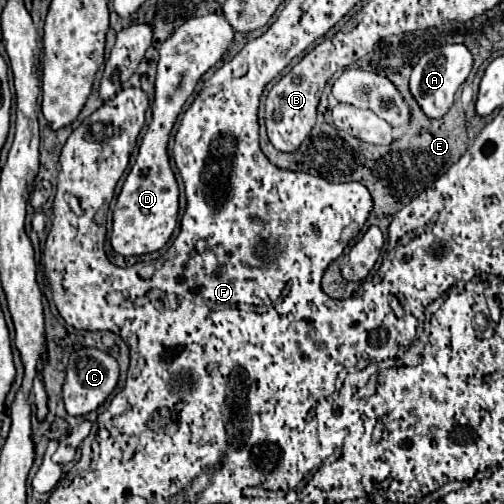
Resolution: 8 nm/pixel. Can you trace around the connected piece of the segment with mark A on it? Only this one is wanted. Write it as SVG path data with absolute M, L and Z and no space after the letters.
M445 44L441 48L427 52L425 56L421 56L421 60L413 68L409 88L411 88L411 94L415 96L415 100L421 104L425 116L441 118L447 114L447 110L453 104L455 92L467 80L471 68L473 68L473 56L465 44Z

